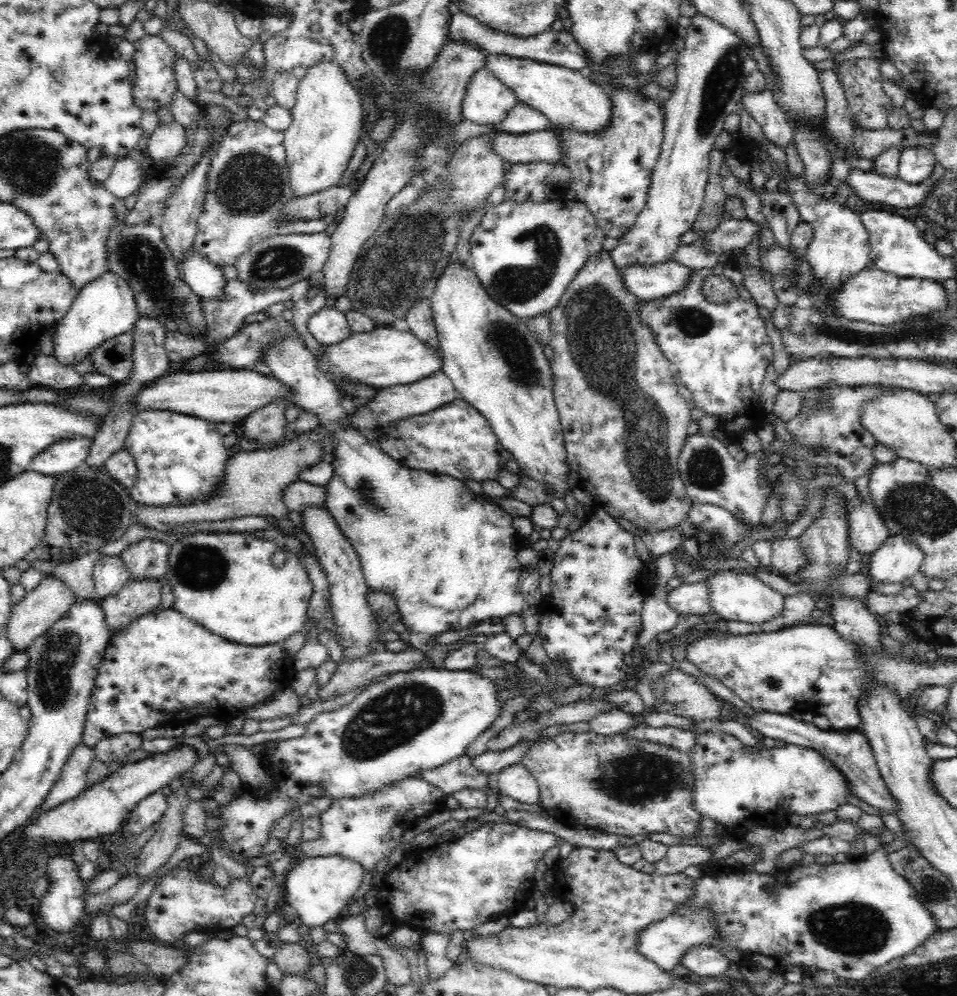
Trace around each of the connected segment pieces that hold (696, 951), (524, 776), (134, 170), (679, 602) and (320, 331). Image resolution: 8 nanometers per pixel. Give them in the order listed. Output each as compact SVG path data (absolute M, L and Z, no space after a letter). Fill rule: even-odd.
M697 945L684 954L680 964L698 976L715 977L724 973L728 968L728 961L728 958L716 949Z
M521 762L502 768L497 779L501 794L520 803L539 805L536 777Z
M122 157L115 162L112 172L104 182L105 187L118 198L126 198L142 185L140 164L129 157Z
M704 581L680 583L667 594L666 603L678 615L705 615L711 611L708 587Z
M325 306L317 313L313 313L307 327L313 338L321 345L338 344L353 333L346 315L335 306Z

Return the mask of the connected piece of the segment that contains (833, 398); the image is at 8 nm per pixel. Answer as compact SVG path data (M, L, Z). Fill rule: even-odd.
M866 384L866 386L829 386L827 401L820 403L821 409L812 409L818 396L818 389L801 391L803 403L801 411L785 424L790 434L797 438L803 448L819 450L817 455L809 455L808 464L816 466L838 466L840 474L856 480L877 463L872 449L878 444L874 435L862 426L861 412L872 401L886 393L906 391L899 386L884 386L883 384Z

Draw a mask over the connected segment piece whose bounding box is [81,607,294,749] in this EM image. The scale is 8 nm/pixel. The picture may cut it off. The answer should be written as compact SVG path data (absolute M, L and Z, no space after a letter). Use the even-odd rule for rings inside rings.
M173 607L166 610L160 610L158 608L156 611L153 611L148 615L132 620L132 623L128 624L126 628L122 628L122 630L116 632L116 634L110 635L109 644L104 654L104 658L97 669L98 676L96 676L90 704L87 708L81 743L93 749L98 742L104 740L104 737L114 736L123 732L140 733L147 728L156 728L167 724L183 725L194 719L202 718L202 716L215 716L218 718L221 715L227 719L234 714L239 714L246 708L254 706L254 704L264 702L264 700L271 698L271 696L274 695L274 680L278 680L278 676L282 674L280 670L284 670L284 666L290 666L290 664L293 664L293 657L294 656L288 655L288 653L284 651L280 643L269 645L236 644L232 641L226 640L224 637L220 637L210 632L201 624L186 619Z

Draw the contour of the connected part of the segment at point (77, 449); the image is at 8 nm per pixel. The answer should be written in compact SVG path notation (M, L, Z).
M87 437L60 439L34 457L31 470L53 477L76 470L86 465L90 444Z

